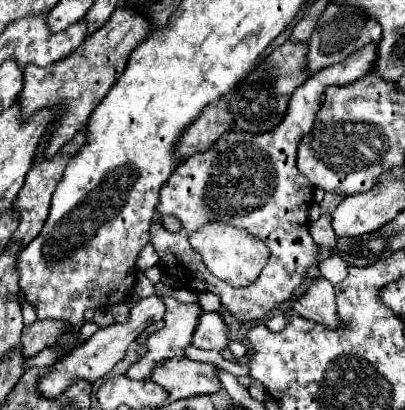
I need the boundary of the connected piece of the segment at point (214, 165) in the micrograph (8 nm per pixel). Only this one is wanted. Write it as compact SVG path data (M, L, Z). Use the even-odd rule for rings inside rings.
M369 43L367 47L351 53L343 63L325 67L323 71L311 75L293 93L287 115L277 129L265 135L229 131L223 139L219 139L219 143L215 143L215 147L211 147L211 151L193 155L187 163L173 171L161 187L161 201L155 207L151 223L151 243L159 253L159 265L163 271L173 277L181 277L181 273L189 269L189 281L193 287L197 287L197 291L211 291L219 295L223 309L243 323L261 321L275 305L291 297L293 289L305 277L305 267L317 259L317 245L311 241L307 219L309 205L313 203L313 185L297 169L297 147L313 127L325 89L329 85L351 85L375 69L377 45L379 43ZM161 215L177 217L181 221L181 231L167 231L161 223ZM211 219L223 219L225 223L247 227L247 231L259 235L267 243L271 257L255 283L237 289L223 283L203 265L201 255L189 245L189 233L199 231Z

